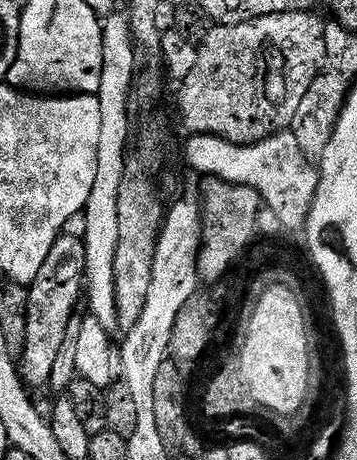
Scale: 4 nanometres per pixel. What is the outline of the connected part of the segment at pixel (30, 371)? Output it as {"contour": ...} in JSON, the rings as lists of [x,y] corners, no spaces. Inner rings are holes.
{"contour":[[[63,233],[52,245],[52,253],[48,253],[48,261],[44,261],[44,269],[36,273],[36,281],[29,284],[30,300],[26,324],[26,344],[20,348],[20,370],[22,381],[27,388],[45,388],[52,377],[56,356],[64,342],[68,323],[79,310],[78,298],[84,295],[86,282],[86,245],[79,236]]]}

